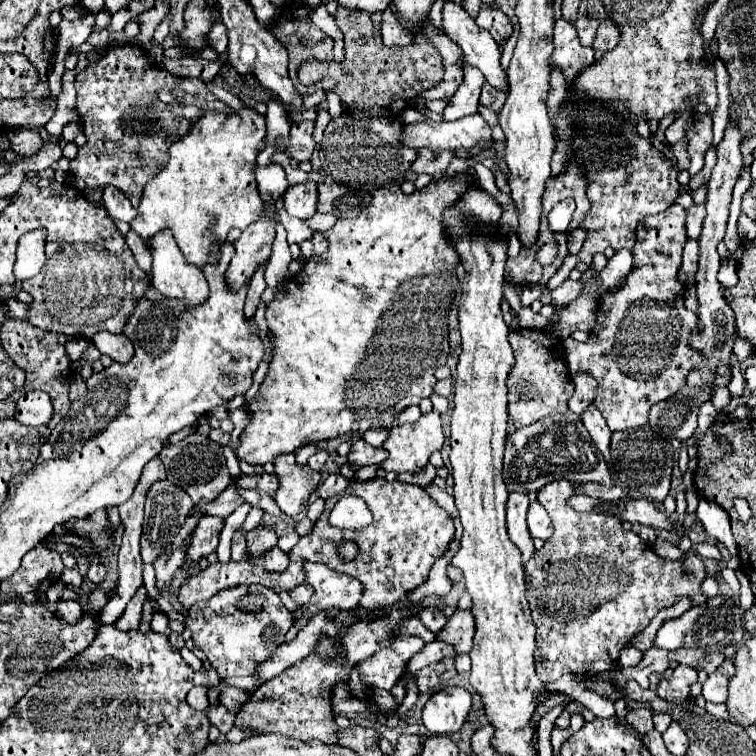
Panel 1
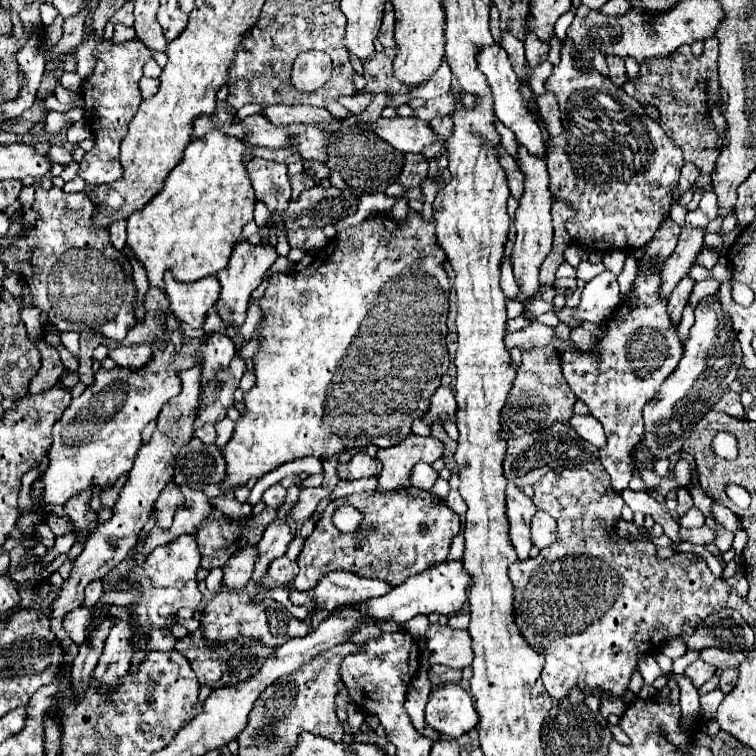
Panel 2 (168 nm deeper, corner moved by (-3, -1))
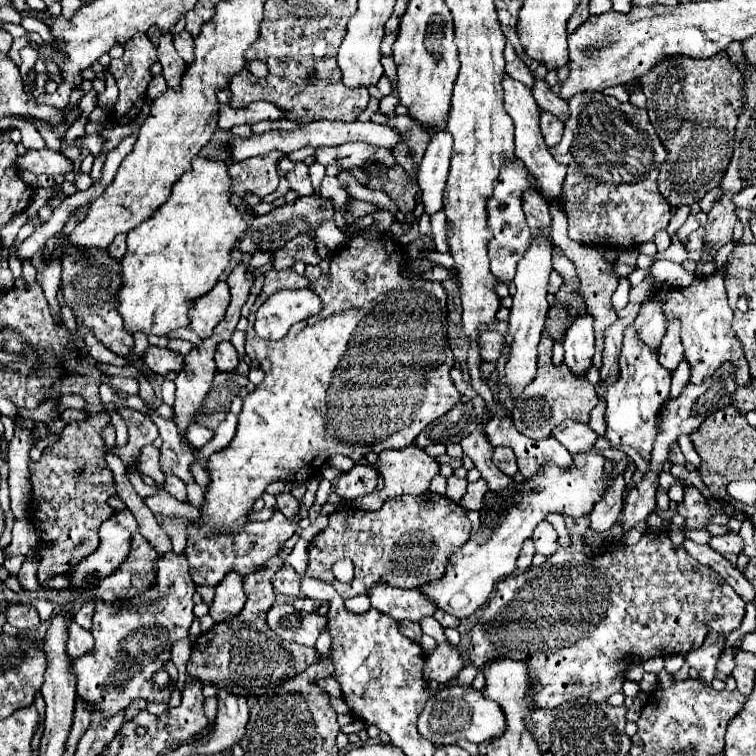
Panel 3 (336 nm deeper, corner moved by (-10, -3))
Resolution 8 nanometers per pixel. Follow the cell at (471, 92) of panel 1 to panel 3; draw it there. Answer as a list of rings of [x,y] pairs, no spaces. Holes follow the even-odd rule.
[[[448,131],[434,133],[418,169],[422,205],[428,215],[442,209],[442,193],[448,177],[450,153],[452,153],[452,135]]]

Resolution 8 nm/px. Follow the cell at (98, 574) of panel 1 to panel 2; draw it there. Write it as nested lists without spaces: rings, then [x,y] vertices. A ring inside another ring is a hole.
[[[93,581],[89,583],[89,587],[85,589],[85,599],[83,599],[83,607],[91,607],[93,603],[97,603],[103,595],[103,581]]]

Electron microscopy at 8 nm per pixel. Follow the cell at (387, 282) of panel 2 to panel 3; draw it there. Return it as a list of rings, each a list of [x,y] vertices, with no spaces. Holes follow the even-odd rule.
[[[354,235],[332,255],[328,273],[322,273],[312,285],[306,285],[306,277],[300,277],[294,269],[266,271],[266,285],[250,309],[250,325],[246,329],[248,357],[254,357],[260,363],[264,381],[246,395],[232,443],[208,459],[212,485],[206,489],[206,503],[200,517],[200,525],[206,533],[240,531],[248,521],[248,511],[268,483],[302,483],[308,477],[314,477],[334,453],[346,455],[358,463],[372,451],[406,449],[428,423],[448,413],[462,399],[450,379],[454,355],[446,333],[448,293],[440,281],[404,277],[404,265],[406,259],[402,259],[394,241],[366,241],[362,235]],[[356,271],[366,273],[366,279],[356,279]],[[302,287],[310,287],[322,297],[324,307],[320,315],[314,317],[314,323],[310,325],[310,319],[306,323],[296,323],[280,341],[260,339],[254,331],[258,307],[276,293],[276,289]]]

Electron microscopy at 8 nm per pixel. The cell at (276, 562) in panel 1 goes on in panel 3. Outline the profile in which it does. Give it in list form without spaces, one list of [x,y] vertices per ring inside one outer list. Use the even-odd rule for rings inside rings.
[[[286,563],[272,579],[276,594],[275,604],[292,603],[300,597],[300,575]]]

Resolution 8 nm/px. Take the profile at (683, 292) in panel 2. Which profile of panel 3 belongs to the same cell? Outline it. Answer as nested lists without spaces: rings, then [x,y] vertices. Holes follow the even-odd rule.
[[[680,319],[668,321],[666,335],[664,335],[660,349],[658,349],[658,357],[660,357],[660,365],[664,365],[666,369],[672,369],[672,371],[682,361],[684,349],[682,349],[682,343],[680,343]]]

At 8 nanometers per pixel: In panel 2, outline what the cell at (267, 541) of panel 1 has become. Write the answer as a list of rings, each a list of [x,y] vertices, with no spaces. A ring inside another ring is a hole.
[[[243,547],[223,565],[223,585],[233,591],[241,591],[247,587],[249,577],[253,573],[253,565],[257,561],[255,547]]]

